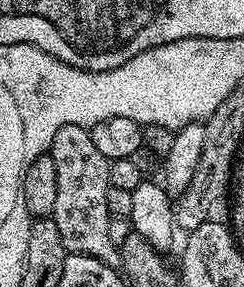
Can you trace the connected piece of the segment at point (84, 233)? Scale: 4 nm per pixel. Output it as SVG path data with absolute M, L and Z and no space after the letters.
M72 124L63 126L55 134L51 155L55 162L55 174L59 178L59 190L55 194L55 210L52 220L59 226L59 238L63 238L66 253L94 256L105 264L120 265L118 245L111 242L109 226L111 217L107 210L109 189L109 161L99 154L91 138L89 128Z

